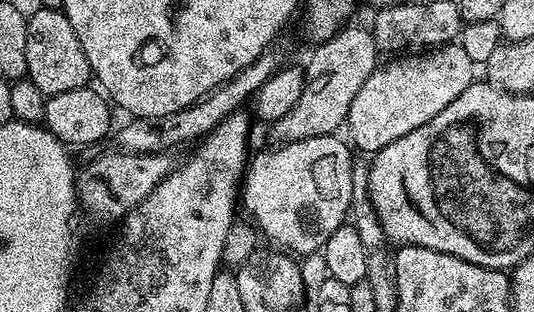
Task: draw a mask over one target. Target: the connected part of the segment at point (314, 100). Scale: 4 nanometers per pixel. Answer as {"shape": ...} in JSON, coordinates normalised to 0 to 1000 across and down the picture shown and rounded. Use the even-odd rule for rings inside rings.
{"shape":[[[639,90],[616,131],[597,135],[586,154],[592,160],[586,163],[584,186],[577,208],[567,212],[569,276],[556,340],[507,397],[515,455],[539,462],[566,446],[620,436],[633,420],[633,407],[646,397],[663,304],[676,288],[678,266],[684,266],[708,212],[708,160],[695,90],[659,90]]]}

